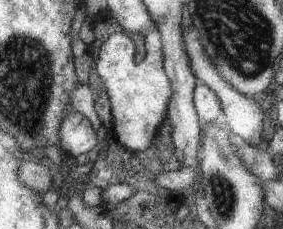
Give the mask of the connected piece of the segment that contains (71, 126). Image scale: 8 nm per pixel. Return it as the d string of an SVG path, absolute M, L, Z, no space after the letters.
M71 110L69 117L62 125L62 143L63 151L77 157L91 151L99 146L103 136L100 130L95 129L93 121L81 112Z

